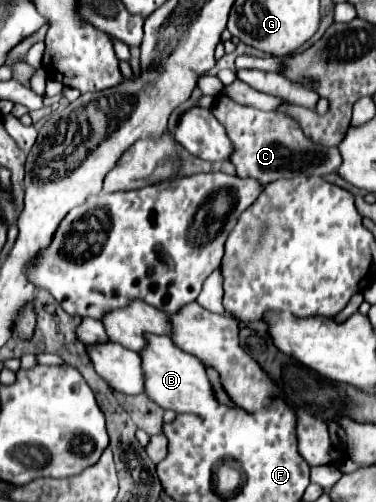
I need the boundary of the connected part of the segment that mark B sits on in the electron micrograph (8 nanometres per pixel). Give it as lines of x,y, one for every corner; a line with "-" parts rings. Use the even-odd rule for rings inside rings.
146,335
146,339
148,345
140,353
142,367
146,371
146,395
152,397
152,401
156,401
162,409
206,417
206,411
214,409
218,403
206,375
206,367
194,355
176,347
170,337

